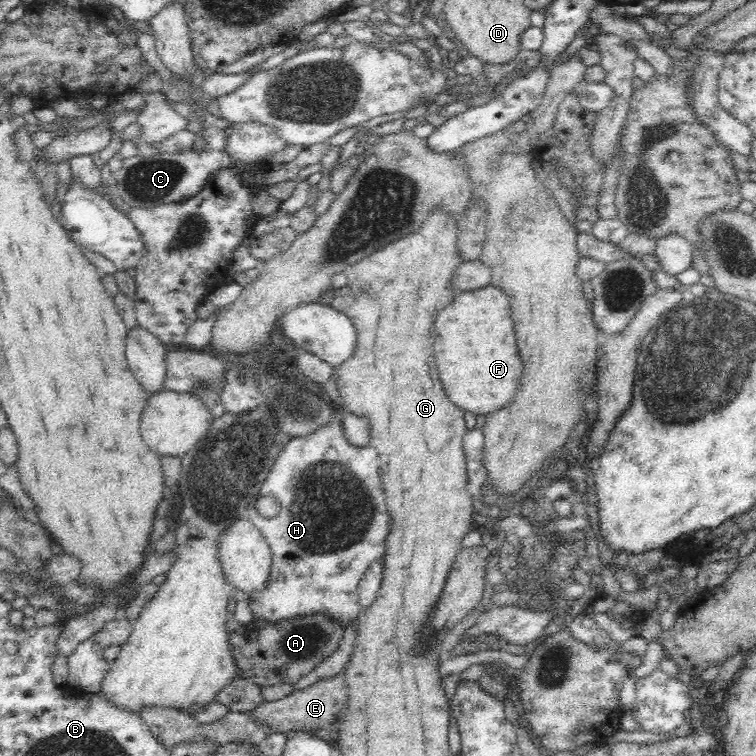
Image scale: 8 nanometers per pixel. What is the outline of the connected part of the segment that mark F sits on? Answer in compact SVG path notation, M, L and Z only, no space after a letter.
M488 284L474 291L457 294L450 306L438 316L434 330L434 350L440 380L448 398L456 406L475 415L486 415L509 402L518 390L518 382L522 376L522 360L518 344L514 340L510 303L504 292Z

